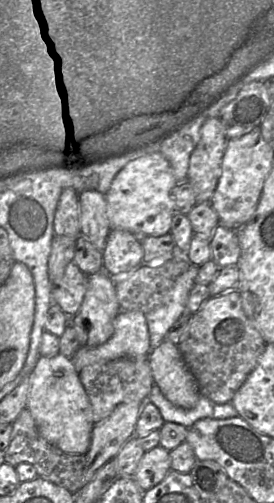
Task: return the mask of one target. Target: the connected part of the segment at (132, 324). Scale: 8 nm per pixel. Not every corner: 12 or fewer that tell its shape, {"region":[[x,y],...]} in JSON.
{"region":[[121,311],[114,333],[71,357],[78,372],[89,365],[151,351],[146,315]]}

